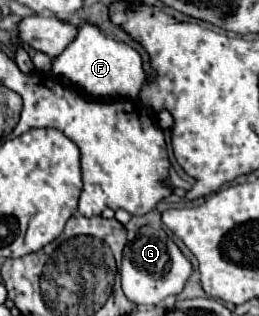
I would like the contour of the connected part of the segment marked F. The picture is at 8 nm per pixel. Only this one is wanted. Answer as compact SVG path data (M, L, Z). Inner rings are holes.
M79 19L77 37L65 47L65 51L51 61L51 73L63 81L75 83L85 95L99 99L137 99L145 81L149 79L143 69L143 59L127 43L119 43L101 33L101 29L89 19Z

